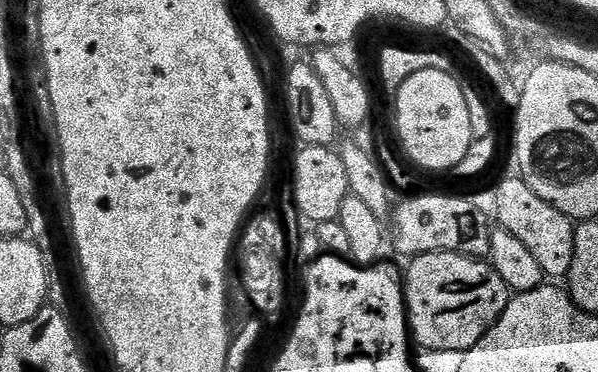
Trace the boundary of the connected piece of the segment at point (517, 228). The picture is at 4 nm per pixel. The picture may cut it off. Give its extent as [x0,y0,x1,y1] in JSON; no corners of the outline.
[491,174,575,278]

